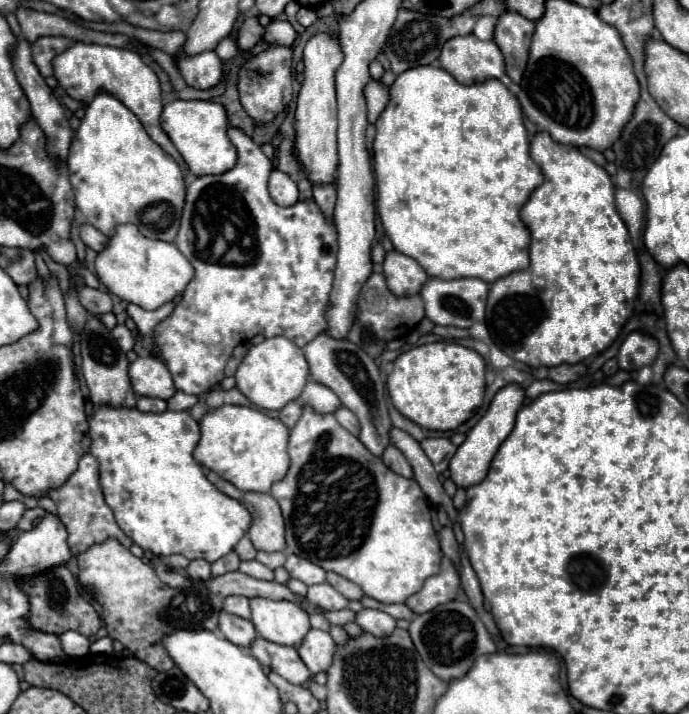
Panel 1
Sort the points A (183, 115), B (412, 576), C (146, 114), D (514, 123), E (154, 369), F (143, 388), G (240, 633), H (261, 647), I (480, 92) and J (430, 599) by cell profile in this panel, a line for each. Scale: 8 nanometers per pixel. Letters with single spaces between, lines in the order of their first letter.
A
B
C
D I
E F
G
H
J

